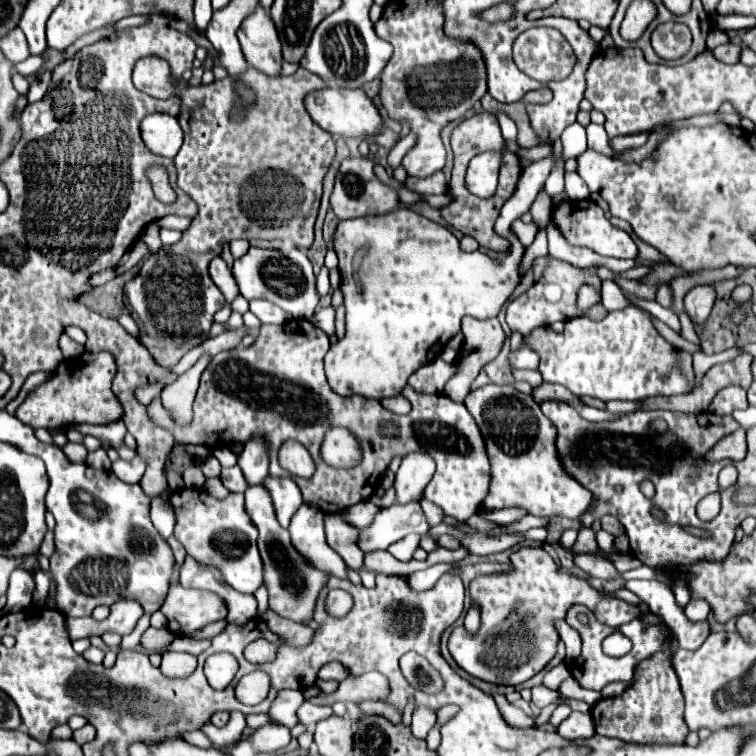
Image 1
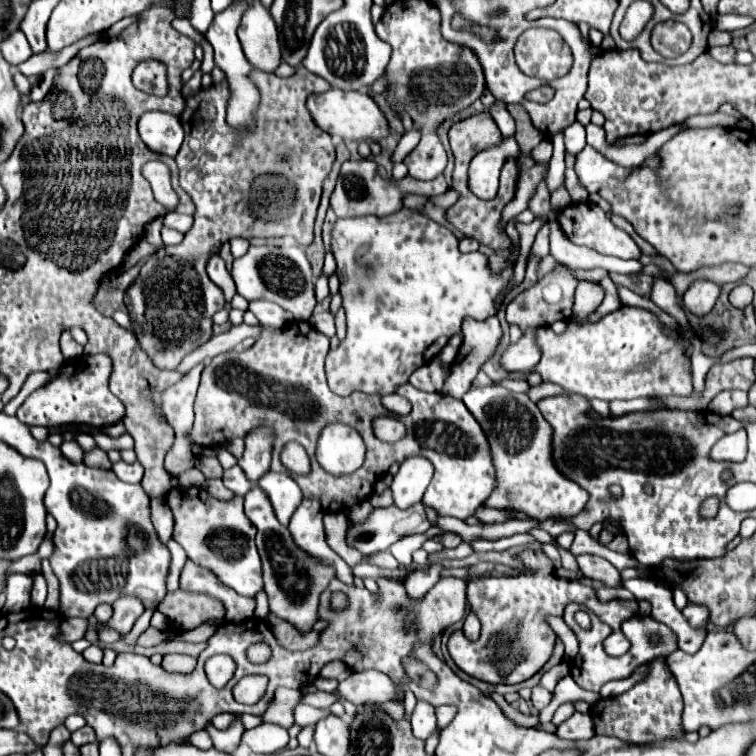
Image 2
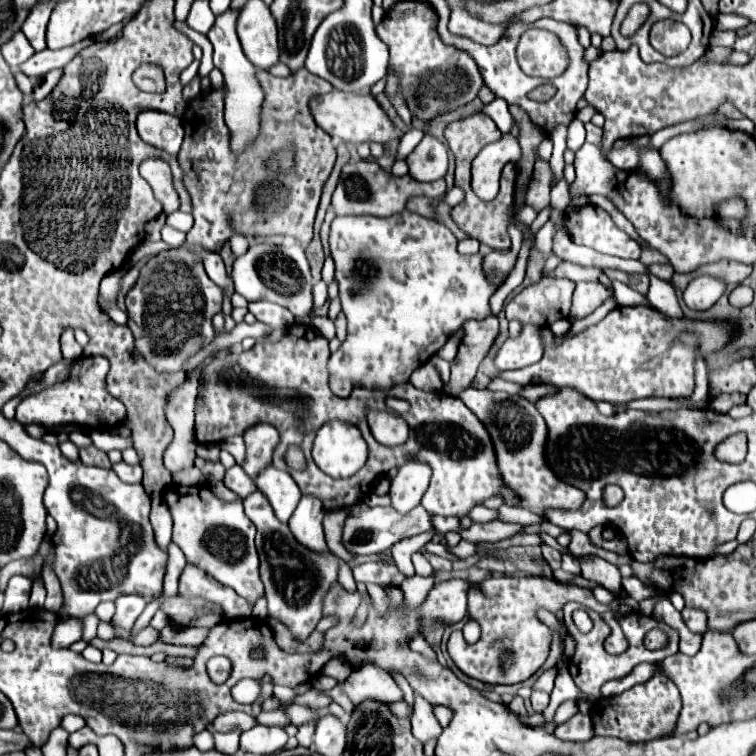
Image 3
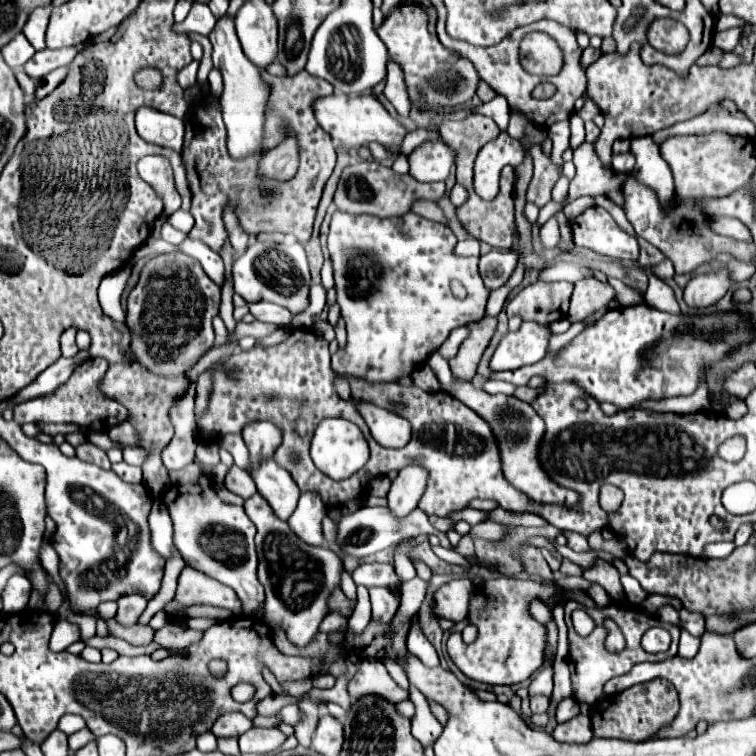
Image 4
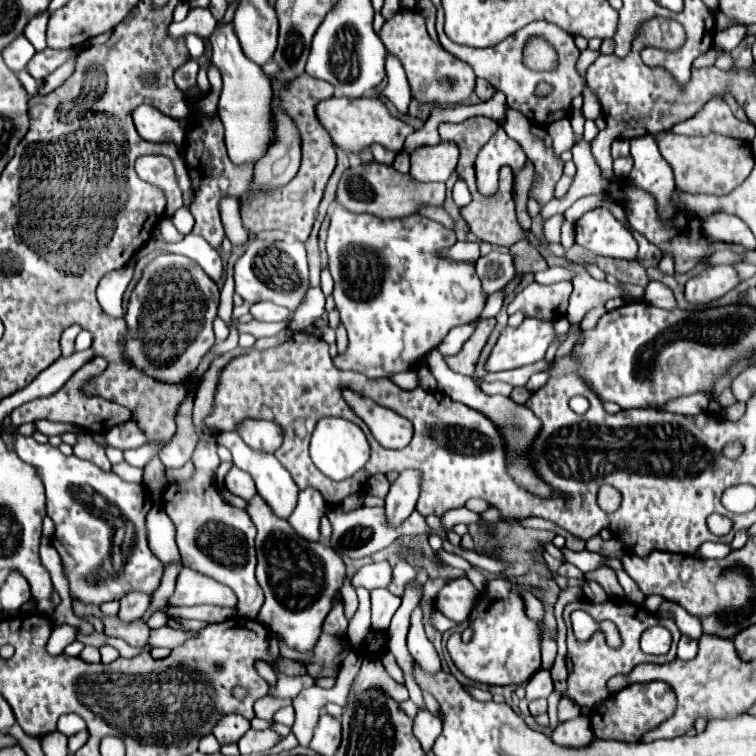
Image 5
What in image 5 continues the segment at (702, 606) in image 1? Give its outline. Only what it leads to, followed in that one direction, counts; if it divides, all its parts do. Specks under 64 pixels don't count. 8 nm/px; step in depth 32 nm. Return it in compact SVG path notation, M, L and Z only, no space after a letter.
M664 602L664 604L660 606L660 612L664 612L664 610L674 612L674 616L676 616L676 626L680 628L682 634L688 634L690 638L700 638L700 636L702 636L700 618L690 616L688 612L684 612L682 606L678 606L678 604L674 604L674 602Z

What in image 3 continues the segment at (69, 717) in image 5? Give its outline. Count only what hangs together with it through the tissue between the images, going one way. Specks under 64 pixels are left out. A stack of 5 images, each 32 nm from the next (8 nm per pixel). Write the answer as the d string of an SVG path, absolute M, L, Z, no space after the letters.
M66 716L66 718L62 720L62 728L68 730L68 732L76 732L76 730L80 730L82 726L86 726L86 722L84 722L82 716Z

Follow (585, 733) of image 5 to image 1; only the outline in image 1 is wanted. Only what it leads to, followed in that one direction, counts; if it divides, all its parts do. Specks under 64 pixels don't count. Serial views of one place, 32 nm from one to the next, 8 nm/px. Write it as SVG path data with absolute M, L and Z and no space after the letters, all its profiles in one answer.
M572 712L560 726L558 734L568 738L568 740L578 740L578 738L588 738L594 734L594 720L590 714L582 712Z

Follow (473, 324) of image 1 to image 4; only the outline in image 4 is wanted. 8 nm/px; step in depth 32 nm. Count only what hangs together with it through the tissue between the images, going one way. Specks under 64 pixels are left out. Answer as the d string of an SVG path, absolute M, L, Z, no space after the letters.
M490 316L470 324L468 338L460 346L458 354L450 360L450 369L454 378L466 380L466 382L474 378L478 362L480 362L484 350L488 348L490 340L492 340L492 336L496 332L496 324L498 324L498 320L490 318Z

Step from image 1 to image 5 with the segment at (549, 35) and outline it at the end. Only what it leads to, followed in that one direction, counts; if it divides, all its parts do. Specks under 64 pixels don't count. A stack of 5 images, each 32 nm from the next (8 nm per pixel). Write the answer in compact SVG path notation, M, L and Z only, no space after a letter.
M530 38L524 44L524 64L536 72L548 72L554 70L554 66L558 64L558 54L552 44L540 38Z

